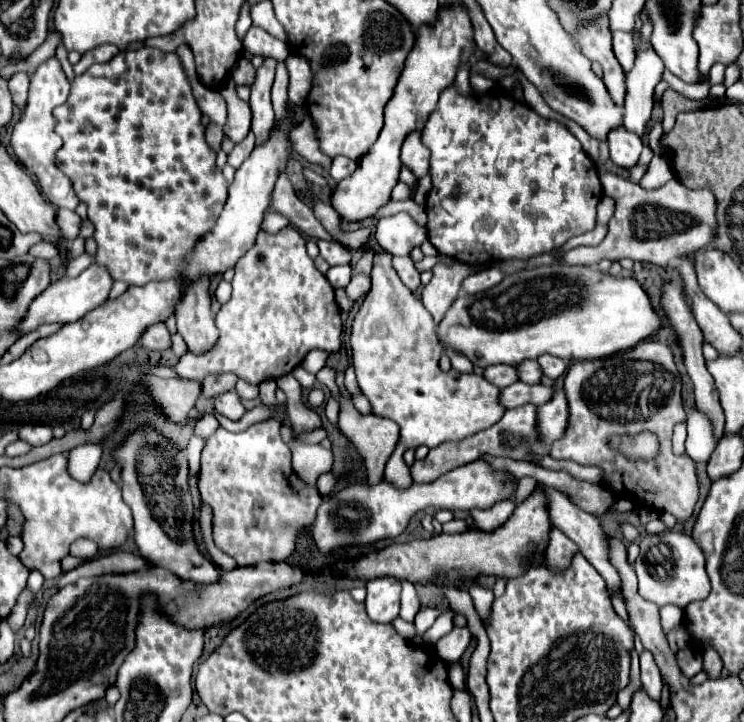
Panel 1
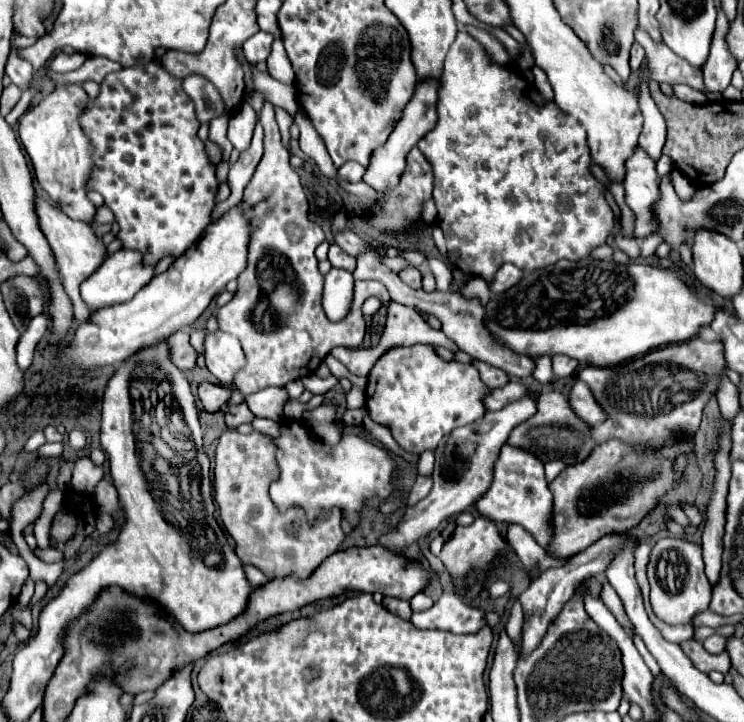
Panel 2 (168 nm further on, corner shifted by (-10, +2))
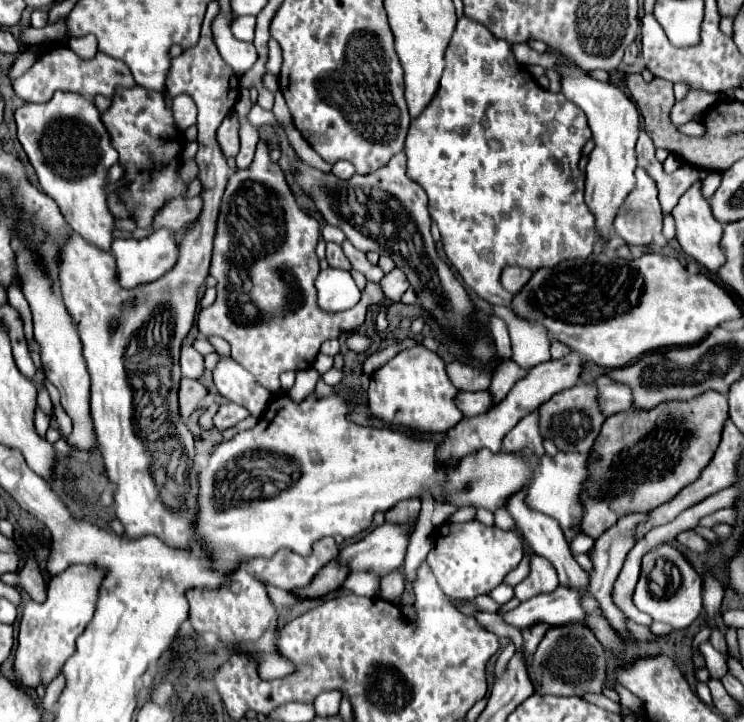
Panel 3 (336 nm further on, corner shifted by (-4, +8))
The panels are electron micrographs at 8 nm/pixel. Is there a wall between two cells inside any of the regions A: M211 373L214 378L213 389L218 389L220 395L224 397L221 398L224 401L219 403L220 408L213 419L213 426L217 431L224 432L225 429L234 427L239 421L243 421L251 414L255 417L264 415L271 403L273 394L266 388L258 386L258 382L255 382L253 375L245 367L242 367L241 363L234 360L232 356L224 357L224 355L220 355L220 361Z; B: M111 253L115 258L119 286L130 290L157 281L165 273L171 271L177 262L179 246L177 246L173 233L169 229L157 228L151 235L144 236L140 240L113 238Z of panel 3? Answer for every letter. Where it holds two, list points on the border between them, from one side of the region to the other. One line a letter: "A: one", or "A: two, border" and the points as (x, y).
A: two, border (224, 401), (228, 400), (241, 404), (251, 413)
B: one

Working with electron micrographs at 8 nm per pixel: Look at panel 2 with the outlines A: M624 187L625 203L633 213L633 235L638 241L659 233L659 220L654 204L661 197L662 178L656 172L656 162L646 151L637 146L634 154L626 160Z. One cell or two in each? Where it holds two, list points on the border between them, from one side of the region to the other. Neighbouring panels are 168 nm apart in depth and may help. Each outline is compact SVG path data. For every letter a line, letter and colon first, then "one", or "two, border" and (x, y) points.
A: one

